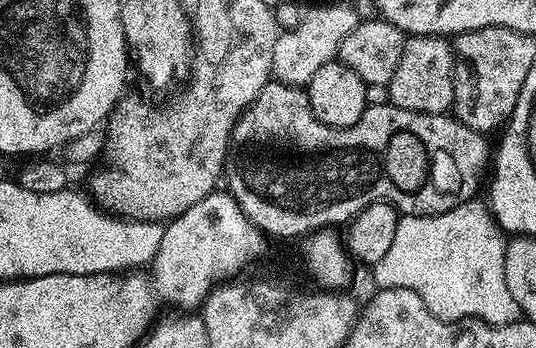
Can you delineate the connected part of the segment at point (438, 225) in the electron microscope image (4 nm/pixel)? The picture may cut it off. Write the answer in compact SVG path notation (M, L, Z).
M471 200L452 208L448 212L429 214L428 216L399 217L396 224L396 236L388 253L373 263L375 287L378 290L388 288L408 288L428 304L428 308L445 322L460 322L467 318L476 318L490 326L503 326L519 321L520 311L512 292L508 290L508 280L504 278L504 260L506 259L507 239L504 231L494 221L493 214L478 200Z

